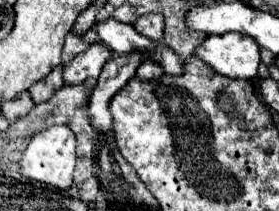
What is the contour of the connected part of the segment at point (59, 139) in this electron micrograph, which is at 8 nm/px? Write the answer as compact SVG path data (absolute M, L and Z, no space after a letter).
M53 125L41 133L37 133L29 147L23 153L21 159L21 173L29 179L49 183L61 189L67 189L73 181L73 169L75 169L75 133L69 125Z

